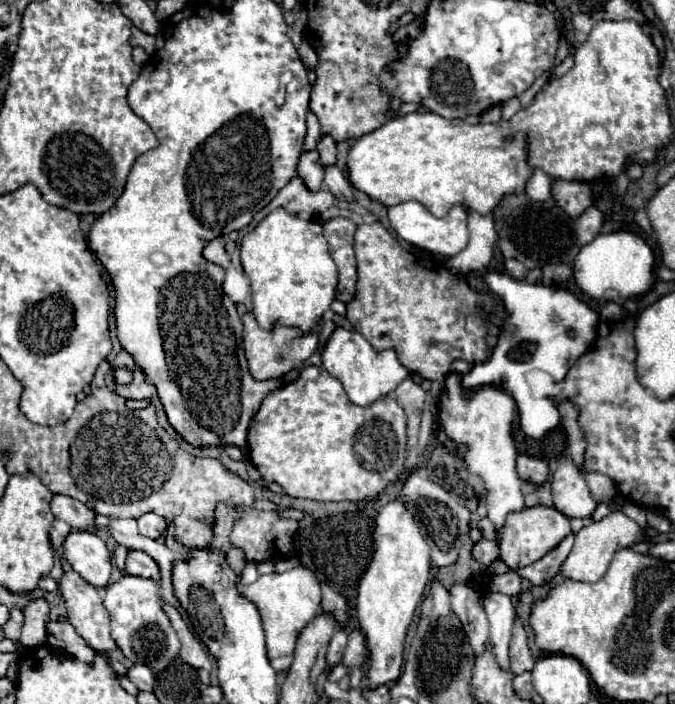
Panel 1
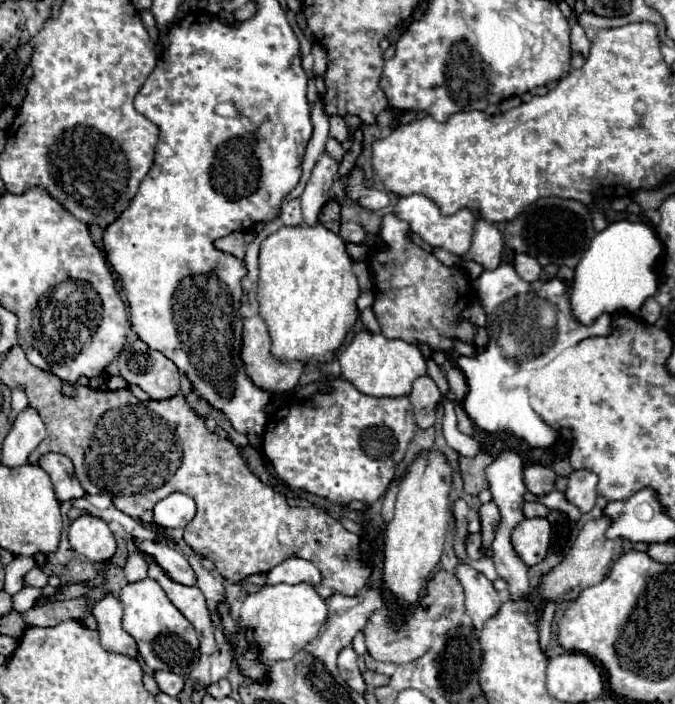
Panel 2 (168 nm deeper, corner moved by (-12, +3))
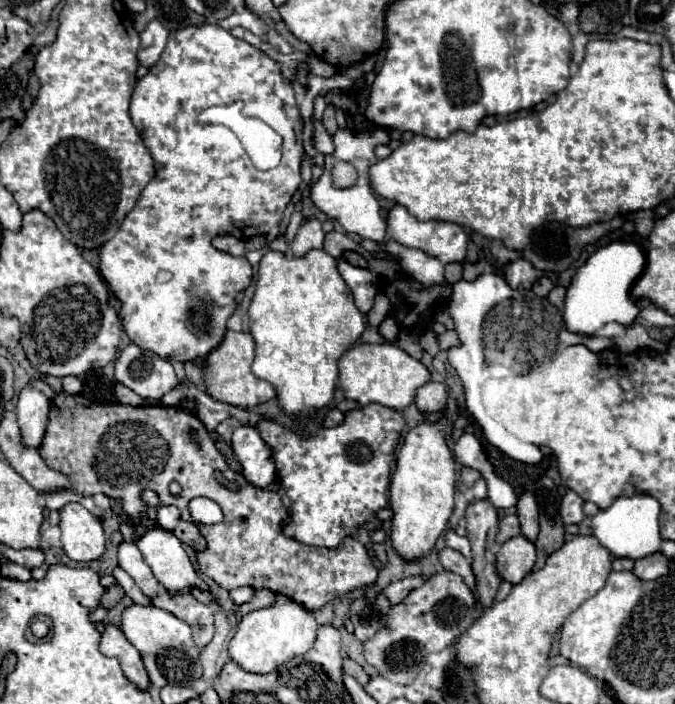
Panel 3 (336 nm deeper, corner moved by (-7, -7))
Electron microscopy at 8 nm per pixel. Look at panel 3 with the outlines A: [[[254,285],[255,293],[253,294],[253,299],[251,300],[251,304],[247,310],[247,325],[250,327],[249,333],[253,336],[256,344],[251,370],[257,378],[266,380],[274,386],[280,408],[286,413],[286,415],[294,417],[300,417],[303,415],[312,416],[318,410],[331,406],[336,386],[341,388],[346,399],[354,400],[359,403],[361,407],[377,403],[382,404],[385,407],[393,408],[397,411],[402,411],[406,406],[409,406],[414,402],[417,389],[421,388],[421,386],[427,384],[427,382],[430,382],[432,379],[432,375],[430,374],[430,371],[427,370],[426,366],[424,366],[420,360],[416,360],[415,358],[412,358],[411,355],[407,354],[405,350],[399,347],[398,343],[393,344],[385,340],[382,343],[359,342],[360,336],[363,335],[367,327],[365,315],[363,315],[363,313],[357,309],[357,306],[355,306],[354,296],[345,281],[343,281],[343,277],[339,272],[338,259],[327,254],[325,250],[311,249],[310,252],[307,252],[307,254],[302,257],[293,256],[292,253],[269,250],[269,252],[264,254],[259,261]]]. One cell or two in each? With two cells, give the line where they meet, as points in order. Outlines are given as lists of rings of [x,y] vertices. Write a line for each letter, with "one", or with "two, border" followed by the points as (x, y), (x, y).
A: two, border (358, 342), (352, 344), (337, 360), (337, 385)

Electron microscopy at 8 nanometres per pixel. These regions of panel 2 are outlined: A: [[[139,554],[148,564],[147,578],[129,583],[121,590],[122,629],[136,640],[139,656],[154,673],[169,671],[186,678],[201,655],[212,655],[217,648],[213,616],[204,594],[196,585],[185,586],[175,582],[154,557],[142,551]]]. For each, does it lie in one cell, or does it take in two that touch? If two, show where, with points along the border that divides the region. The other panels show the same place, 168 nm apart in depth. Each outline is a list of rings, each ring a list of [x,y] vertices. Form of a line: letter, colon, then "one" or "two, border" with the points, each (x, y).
A: two, border (147, 578), (151, 577), (160, 586), (193, 626), (201, 654)

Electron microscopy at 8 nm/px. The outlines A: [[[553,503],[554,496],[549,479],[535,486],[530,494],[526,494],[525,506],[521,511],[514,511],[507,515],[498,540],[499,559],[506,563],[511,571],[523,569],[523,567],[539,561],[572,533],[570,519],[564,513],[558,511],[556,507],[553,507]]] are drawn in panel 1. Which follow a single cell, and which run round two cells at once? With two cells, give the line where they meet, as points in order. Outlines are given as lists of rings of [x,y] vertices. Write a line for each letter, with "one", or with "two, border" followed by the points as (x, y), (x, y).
A: two, border (525, 506), (536, 503), (552, 506)

